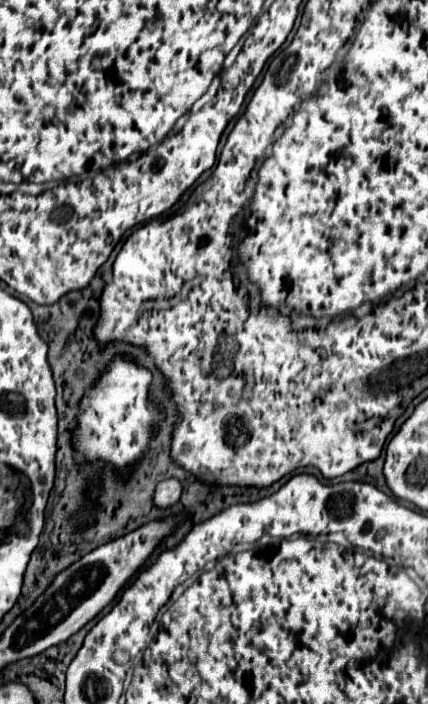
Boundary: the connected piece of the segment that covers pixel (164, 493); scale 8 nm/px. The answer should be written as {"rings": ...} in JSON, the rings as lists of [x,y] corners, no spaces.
{"rings":[[[178,479],[160,481],[160,483],[156,485],[156,489],[154,489],[152,503],[154,503],[154,507],[158,507],[158,509],[166,509],[166,507],[178,503],[180,493],[182,493],[182,485],[180,485]]]}

